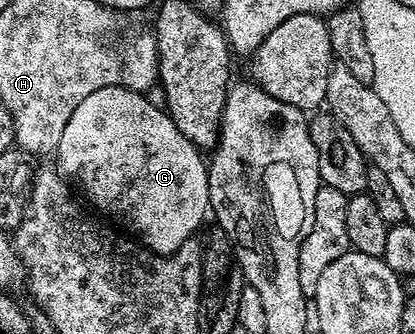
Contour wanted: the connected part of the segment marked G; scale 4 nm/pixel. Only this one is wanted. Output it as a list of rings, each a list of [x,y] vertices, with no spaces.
[[[107,87],[106,89],[98,89],[94,93],[90,93],[90,97],[86,97],[86,101],[82,101],[82,105],[78,105],[78,109],[74,109],[74,113],[70,113],[70,121],[66,121],[66,129],[62,129],[62,141],[58,141],[58,145],[56,146],[54,160],[56,159],[57,164],[55,163],[55,166],[58,168],[61,176],[67,177],[73,184],[76,182],[84,190],[85,196],[83,195],[83,198],[89,204],[92,202],[93,205],[91,204],[91,206],[97,212],[100,210],[105,211],[108,215],[113,215],[128,230],[125,232],[135,236],[143,246],[147,247],[155,255],[173,255],[183,243],[187,243],[189,239],[197,234],[196,230],[199,229],[200,222],[204,219],[204,214],[206,216],[209,214],[208,168],[205,156],[200,156],[203,155],[201,148],[195,147],[180,132],[178,125],[163,106],[155,107],[148,98],[147,94],[139,91],[131,91],[125,87]]]

